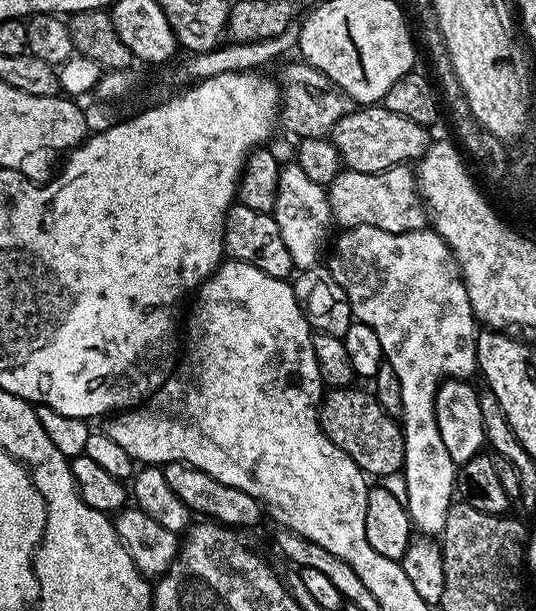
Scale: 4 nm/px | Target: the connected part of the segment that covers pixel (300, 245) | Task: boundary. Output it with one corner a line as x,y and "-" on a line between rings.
298,163
281,165
274,216
278,231
282,231
282,240
286,242
286,251
290,251
293,266
297,270
313,269
321,260
320,256
323,253
325,256
326,246
329,244
328,232
334,229
327,188
314,183

